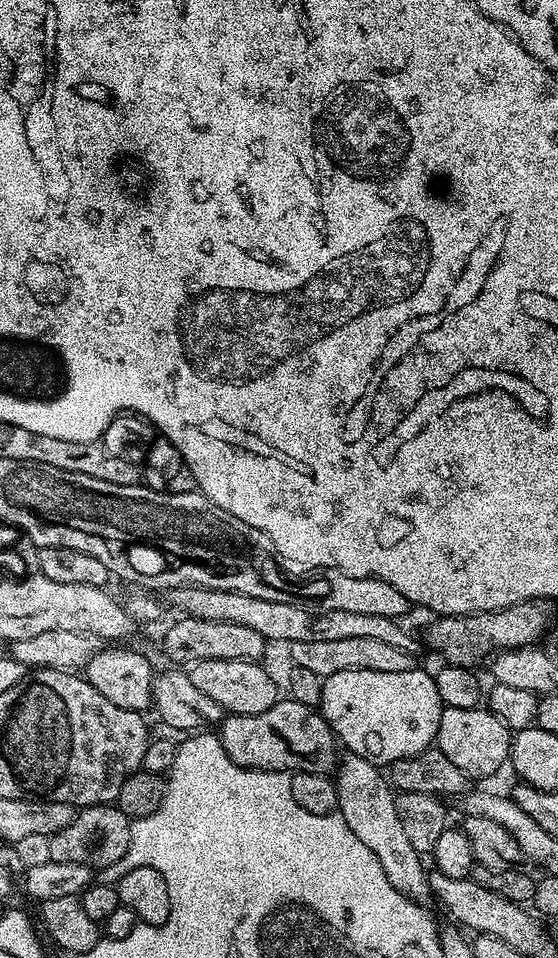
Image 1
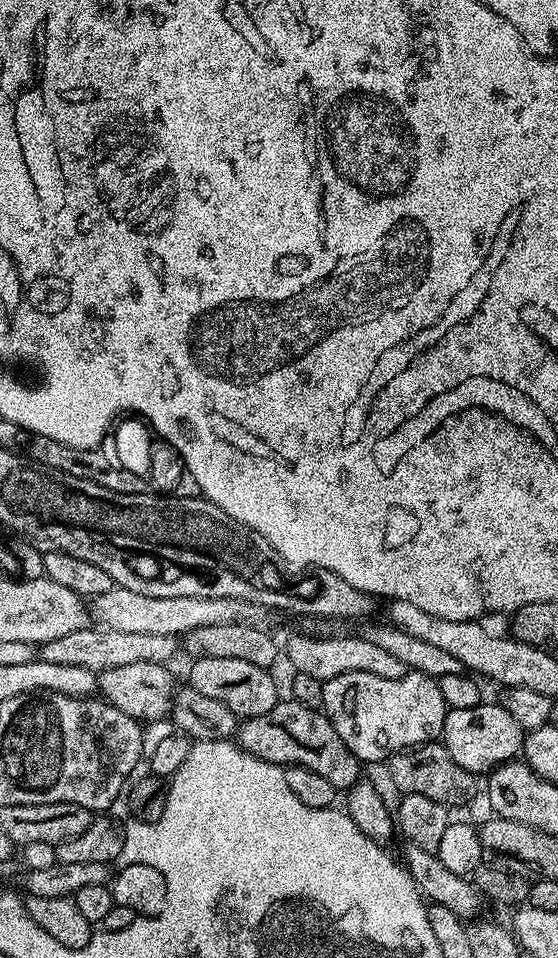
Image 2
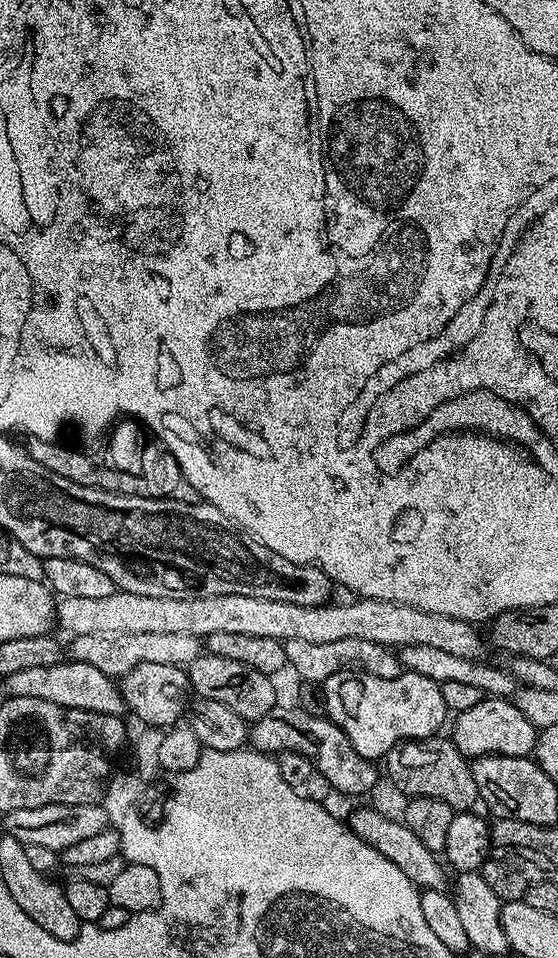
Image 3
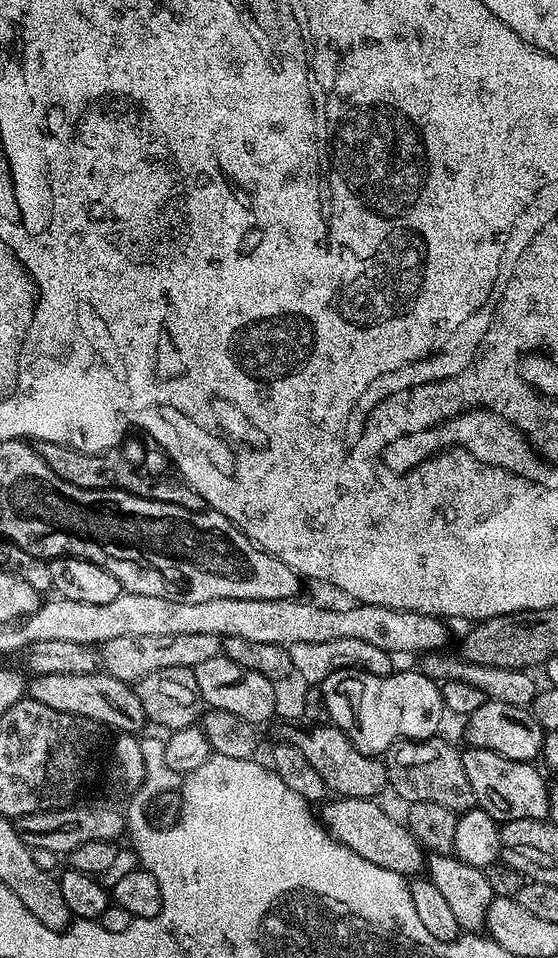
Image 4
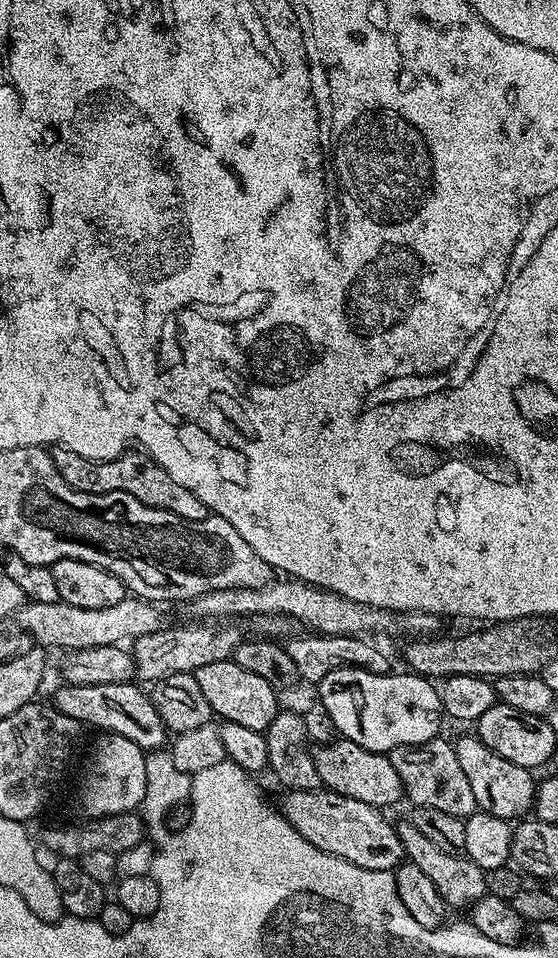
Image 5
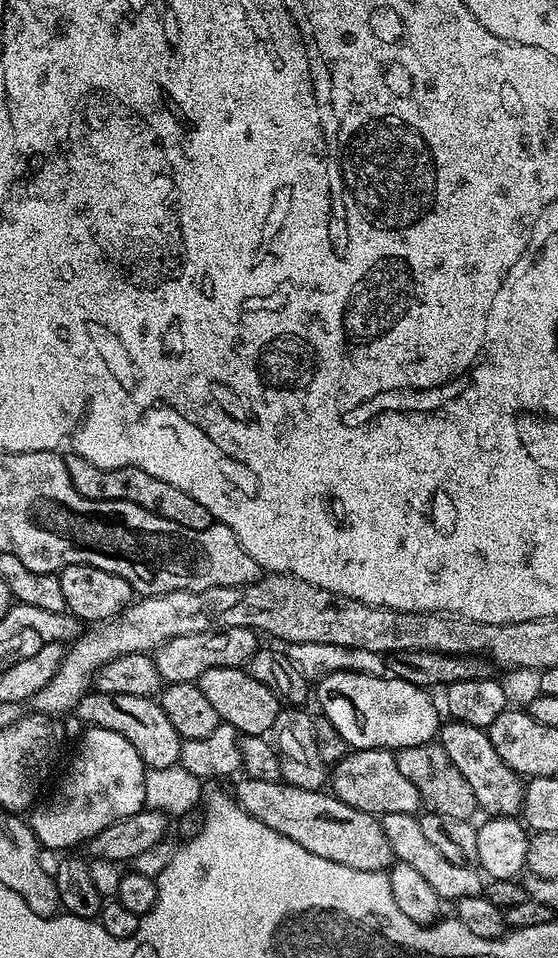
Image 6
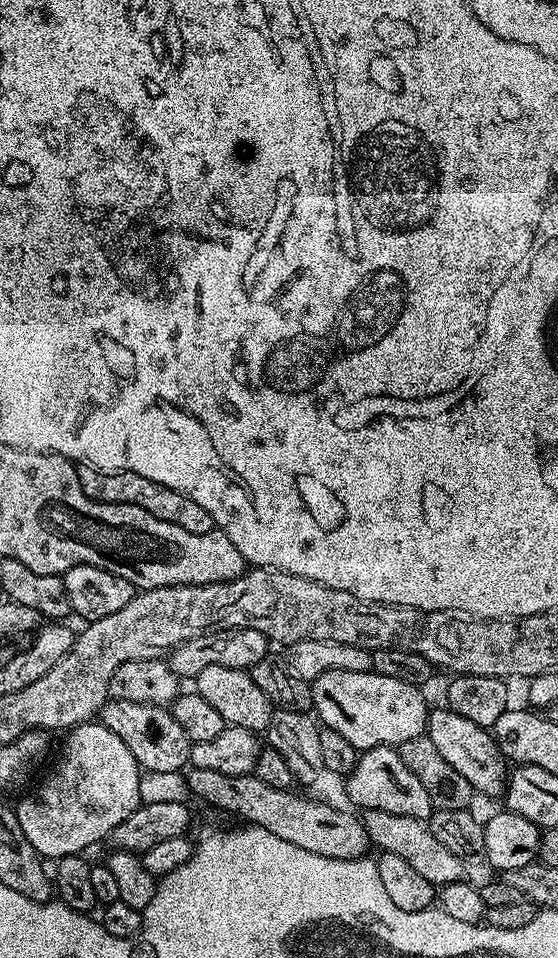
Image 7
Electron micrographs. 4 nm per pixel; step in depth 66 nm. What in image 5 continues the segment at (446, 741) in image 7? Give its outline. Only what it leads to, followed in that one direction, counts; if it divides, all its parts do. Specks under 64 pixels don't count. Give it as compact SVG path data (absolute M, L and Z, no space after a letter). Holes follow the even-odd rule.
M469 736L455 741L454 747L458 762L462 766L462 774L466 774L466 782L470 782L470 790L476 799L476 808L481 812L489 812L494 818L502 818L509 822L523 817L523 812L533 807L536 798L538 784L535 779L532 781L533 773L502 758L496 752L491 752L480 739Z

